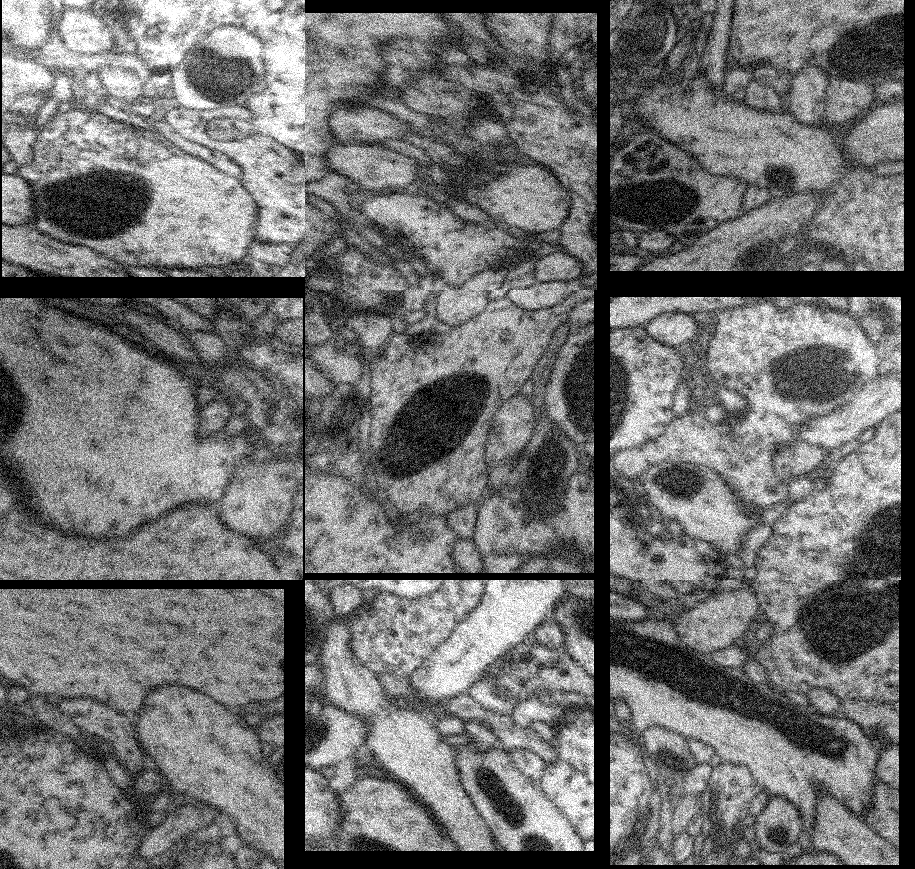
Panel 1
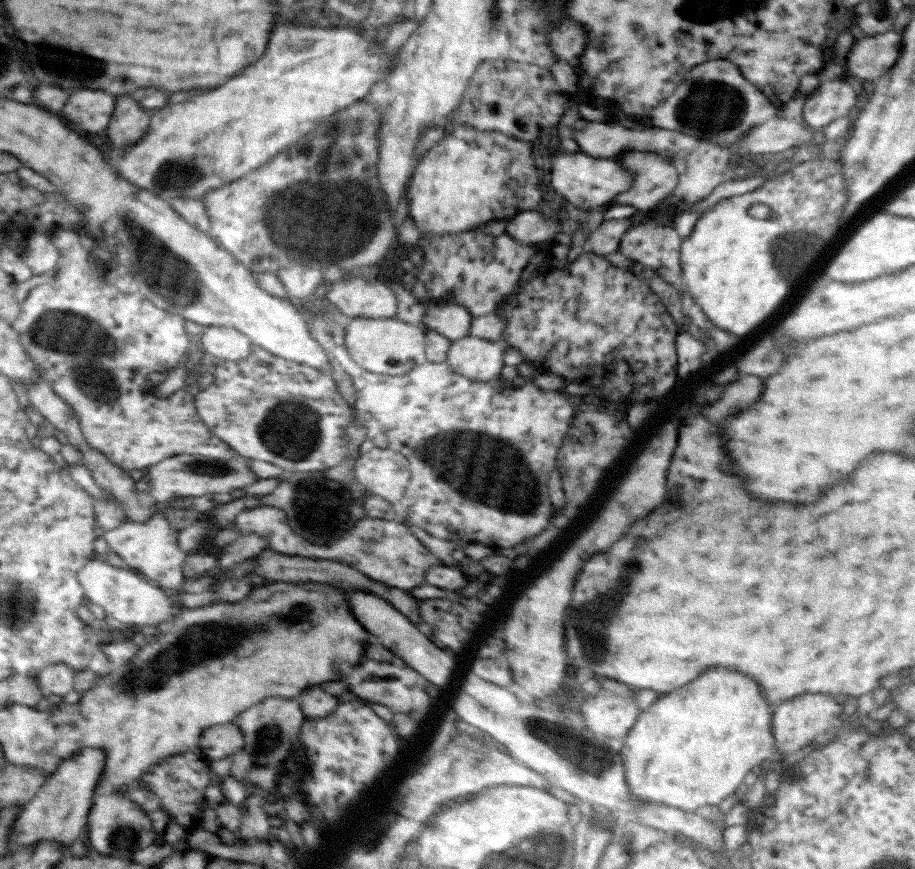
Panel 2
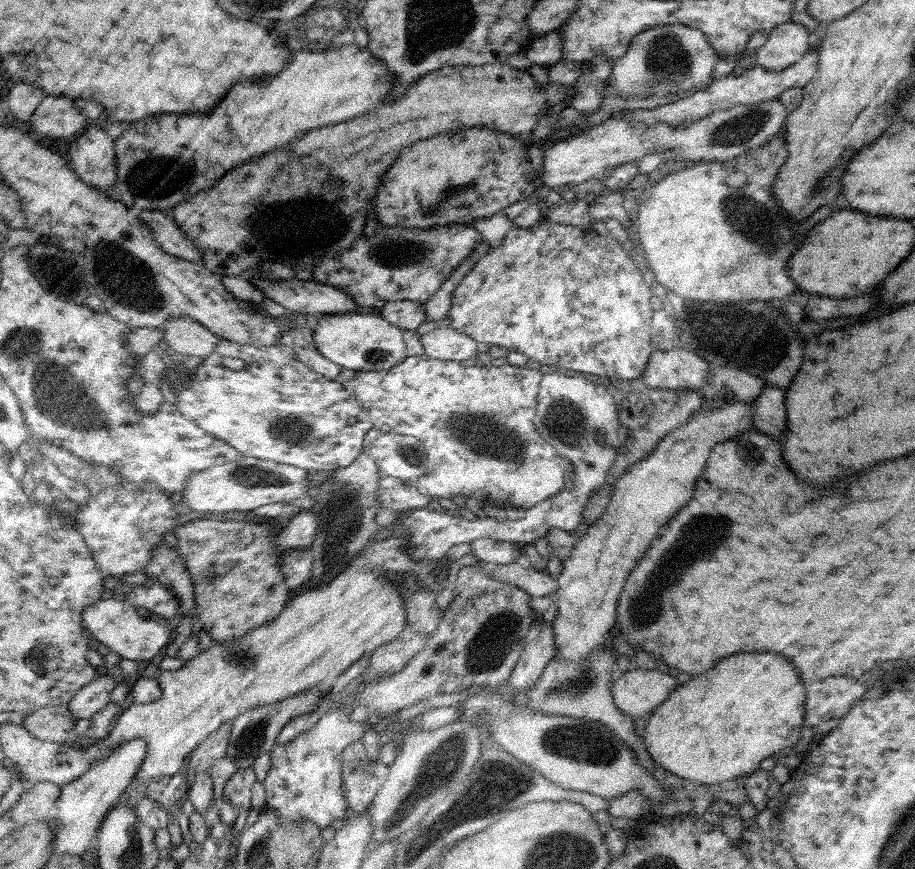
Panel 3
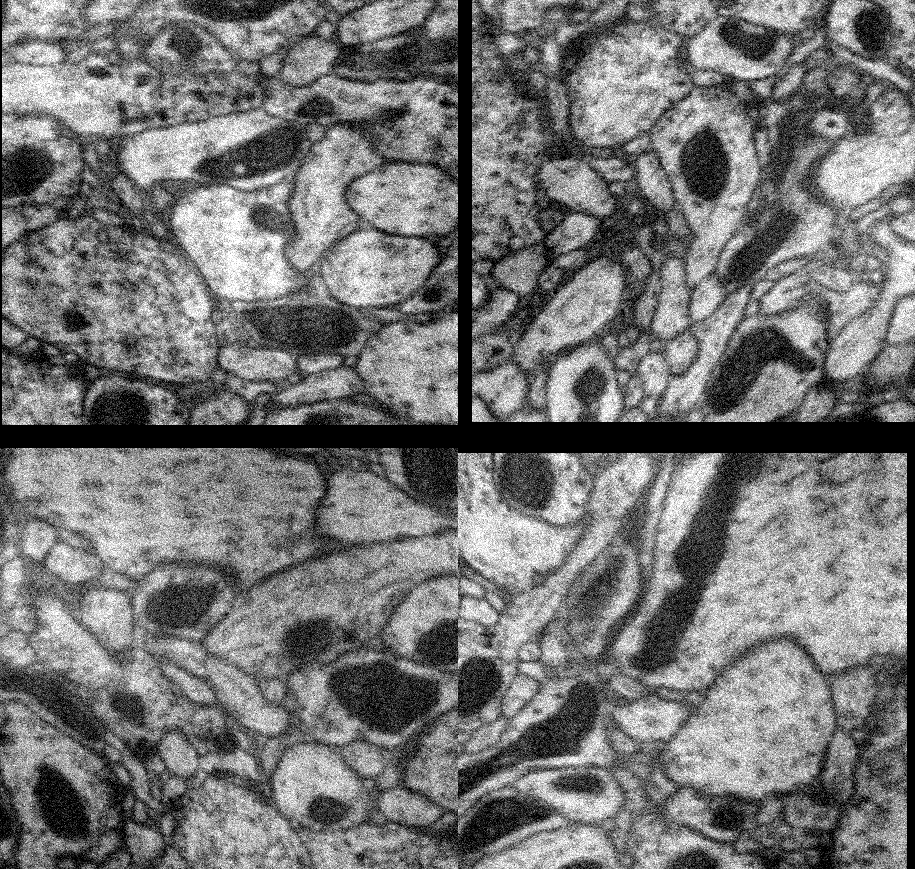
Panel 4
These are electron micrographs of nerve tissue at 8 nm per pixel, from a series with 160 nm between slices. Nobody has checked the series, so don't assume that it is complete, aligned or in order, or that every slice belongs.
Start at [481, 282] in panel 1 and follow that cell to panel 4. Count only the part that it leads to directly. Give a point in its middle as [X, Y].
[366, 760]

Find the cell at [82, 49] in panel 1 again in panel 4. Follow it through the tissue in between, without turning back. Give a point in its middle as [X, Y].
[405, 9]

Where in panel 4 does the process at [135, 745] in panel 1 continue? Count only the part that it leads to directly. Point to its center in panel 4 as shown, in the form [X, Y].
[854, 695]

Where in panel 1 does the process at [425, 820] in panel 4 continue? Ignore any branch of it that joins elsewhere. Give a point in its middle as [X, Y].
[457, 303]

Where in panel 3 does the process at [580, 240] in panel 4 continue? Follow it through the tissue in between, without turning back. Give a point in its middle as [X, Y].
[91, 699]

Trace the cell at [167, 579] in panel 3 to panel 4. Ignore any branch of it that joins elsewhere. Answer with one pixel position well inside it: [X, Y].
[654, 184]

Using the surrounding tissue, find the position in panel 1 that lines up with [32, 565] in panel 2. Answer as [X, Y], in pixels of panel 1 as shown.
[809, 600]

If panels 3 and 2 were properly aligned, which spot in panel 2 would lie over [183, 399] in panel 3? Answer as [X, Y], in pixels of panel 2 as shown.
[199, 392]

